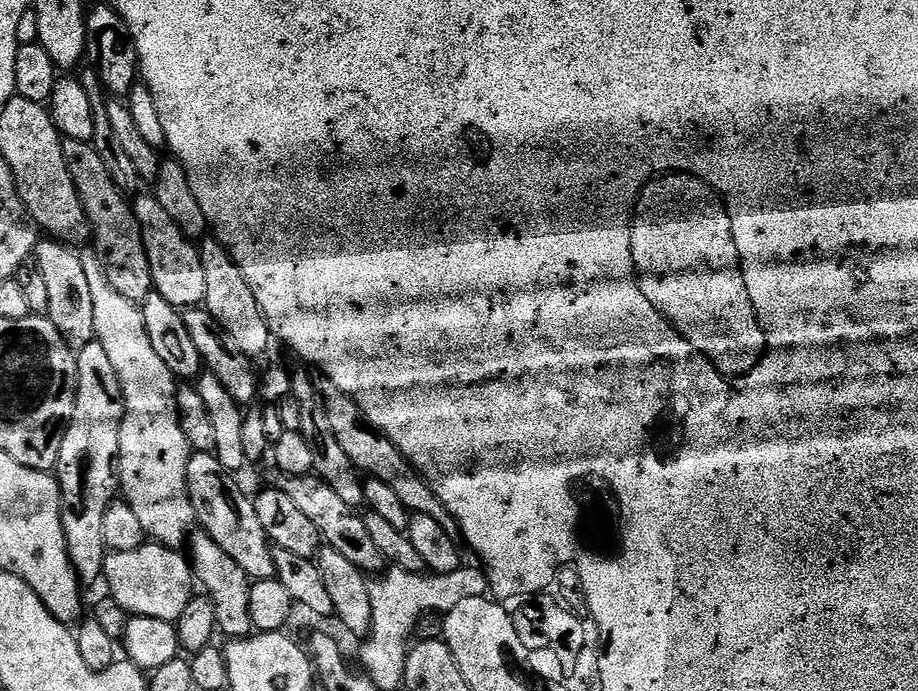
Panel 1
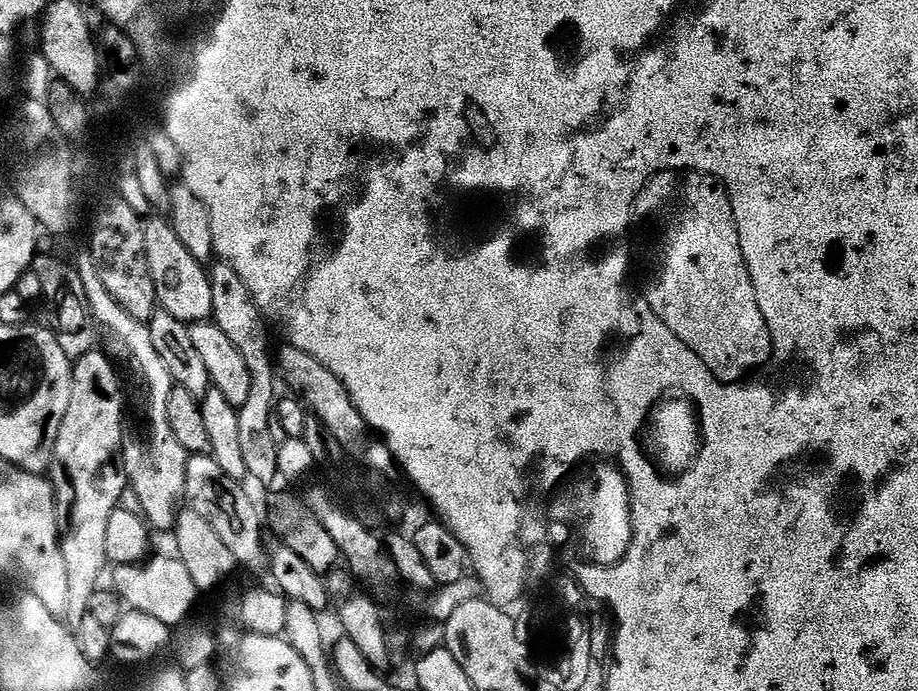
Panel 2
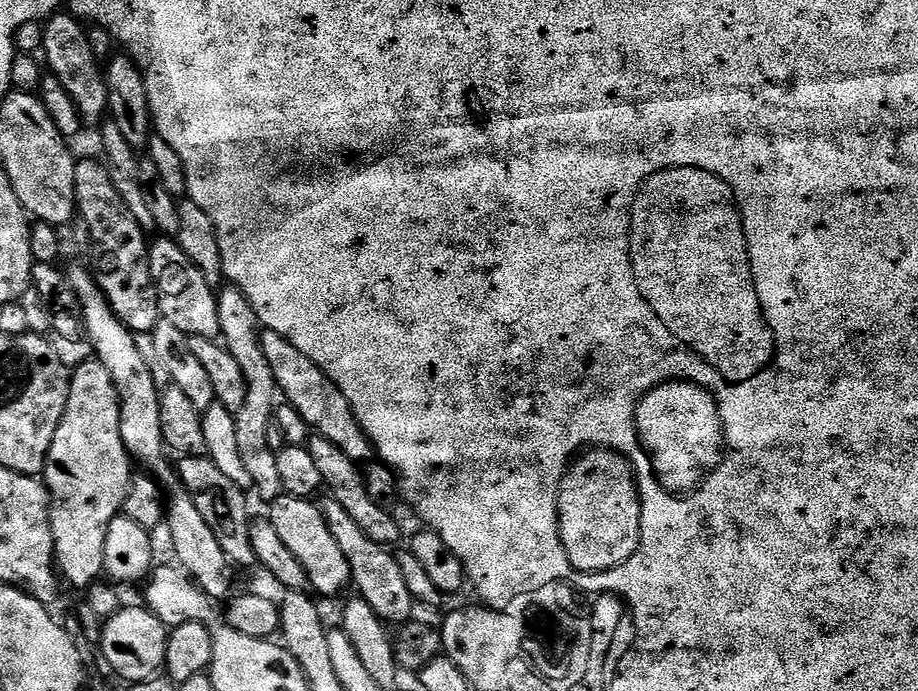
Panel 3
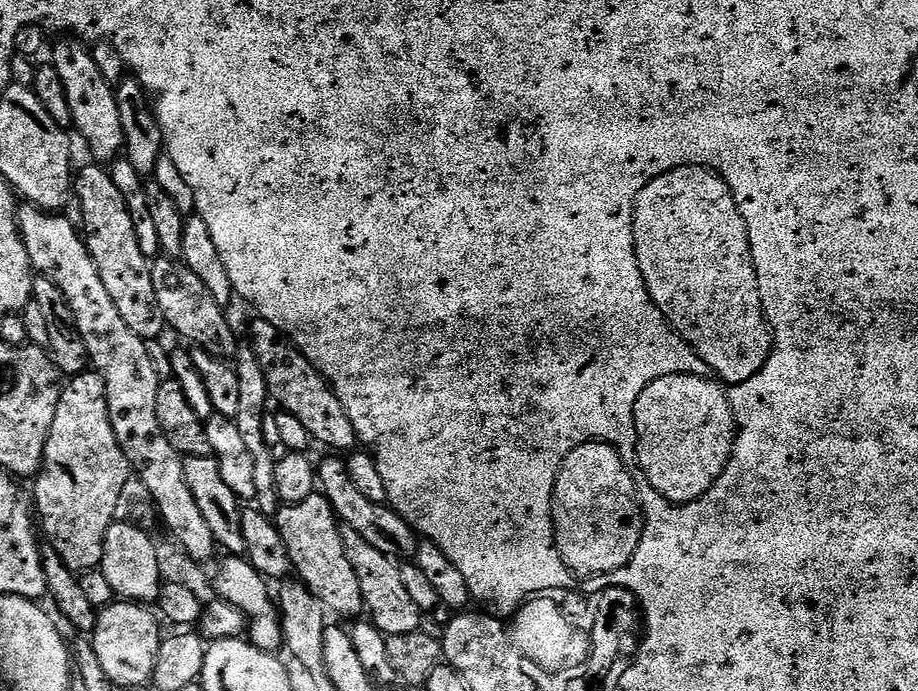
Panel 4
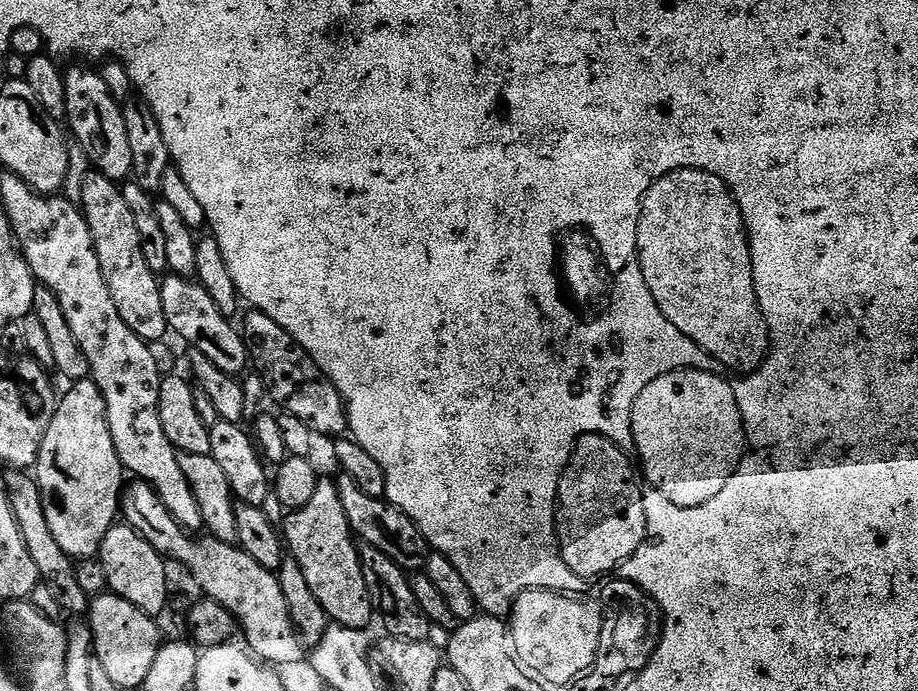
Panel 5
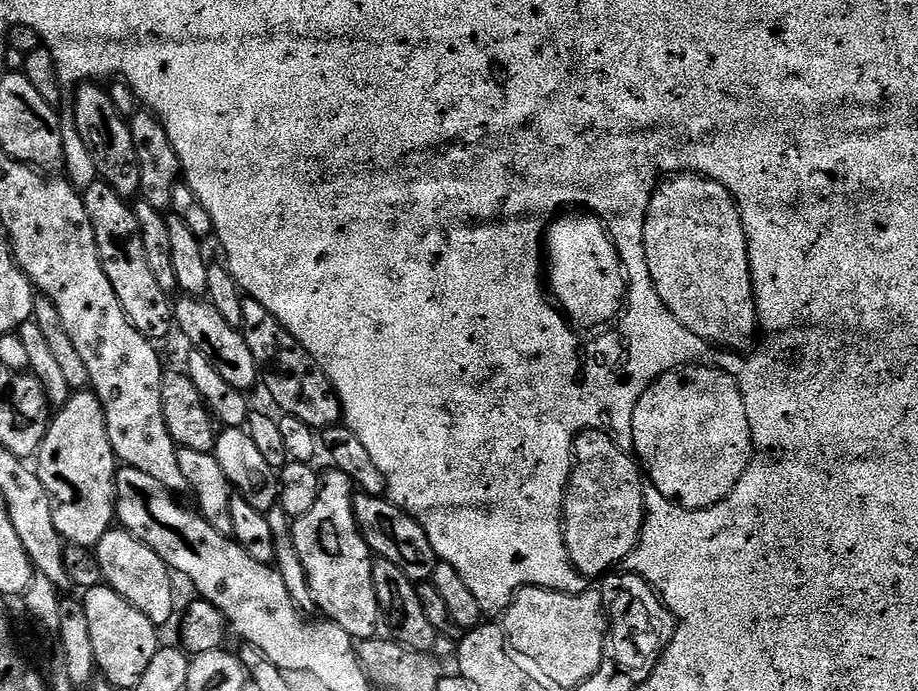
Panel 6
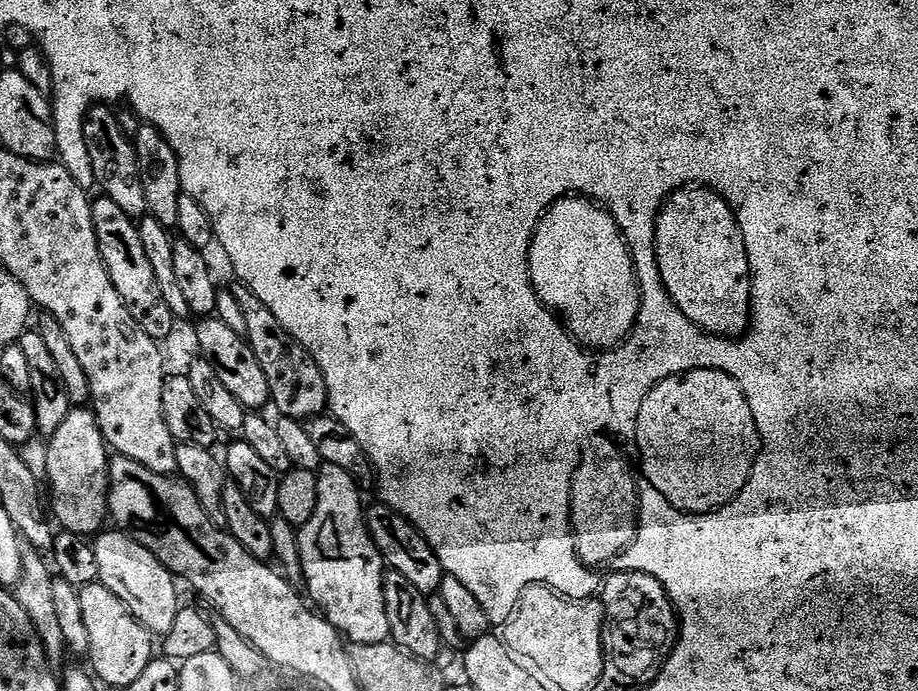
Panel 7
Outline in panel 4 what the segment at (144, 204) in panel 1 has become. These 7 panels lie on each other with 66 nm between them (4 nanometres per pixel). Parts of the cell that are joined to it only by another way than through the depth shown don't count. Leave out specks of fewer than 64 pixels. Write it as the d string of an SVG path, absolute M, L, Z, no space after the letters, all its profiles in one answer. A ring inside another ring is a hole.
M160 258L152 264L152 277L154 278L154 290L158 294L158 306L164 311L165 325L171 331L173 328L182 339L189 340L189 345L206 350L211 356L232 358L237 355L236 332L232 329L231 322L224 317L225 309L214 298L214 294L210 294L210 290L206 290L202 278L198 278L198 274L194 274L194 270L190 270L187 264L179 259Z

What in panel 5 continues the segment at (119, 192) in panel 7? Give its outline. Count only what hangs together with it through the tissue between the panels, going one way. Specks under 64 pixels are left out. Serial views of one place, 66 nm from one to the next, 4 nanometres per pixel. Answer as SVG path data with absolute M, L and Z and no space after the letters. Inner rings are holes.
M82 66L65 71L67 114L66 122L77 136L79 147L86 152L89 163L104 177L123 183L132 176L133 155L126 131L121 103L115 100L109 84L96 72Z

